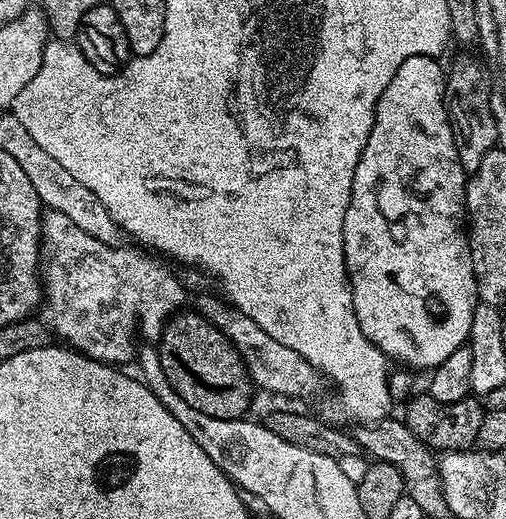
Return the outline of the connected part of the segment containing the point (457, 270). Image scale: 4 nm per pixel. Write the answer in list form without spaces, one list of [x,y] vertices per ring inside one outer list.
[[[410,56],[402,60],[398,72],[386,84],[386,92],[376,105],[376,119],[370,132],[370,140],[366,148],[362,148],[362,156],[358,160],[358,168],[354,168],[354,180],[352,181],[352,195],[350,204],[346,208],[346,220],[342,224],[342,240],[344,241],[344,263],[348,273],[348,283],[352,289],[354,300],[354,312],[358,316],[358,328],[384,353],[385,358],[404,368],[413,371],[425,370],[431,372],[436,369],[450,352],[454,352],[459,346],[465,345],[470,332],[470,320],[474,320],[474,308],[478,304],[476,293],[476,277],[471,266],[471,252],[468,247],[468,235],[466,233],[466,215],[464,204],[464,187],[466,185],[466,171],[458,160],[458,148],[454,140],[452,125],[448,119],[448,107],[444,105],[444,79],[445,67],[439,66],[439,61],[430,56]]]

